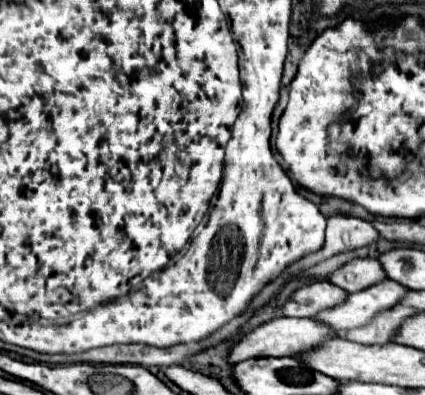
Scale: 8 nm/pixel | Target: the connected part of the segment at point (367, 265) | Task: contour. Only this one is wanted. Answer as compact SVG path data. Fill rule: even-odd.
M355 258L353 262L345 264L337 272L333 272L327 280L345 288L347 292L361 292L361 290L371 288L373 284L379 284L379 282L387 280L387 274L381 268L379 260Z

